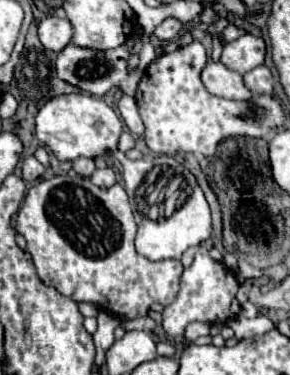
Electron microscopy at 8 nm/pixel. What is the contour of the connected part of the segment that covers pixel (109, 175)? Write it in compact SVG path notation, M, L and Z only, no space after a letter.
M100 165L94 171L94 175L90 177L90 181L94 185L98 185L98 187L112 187L116 183L116 173L114 173L114 169L110 165Z

